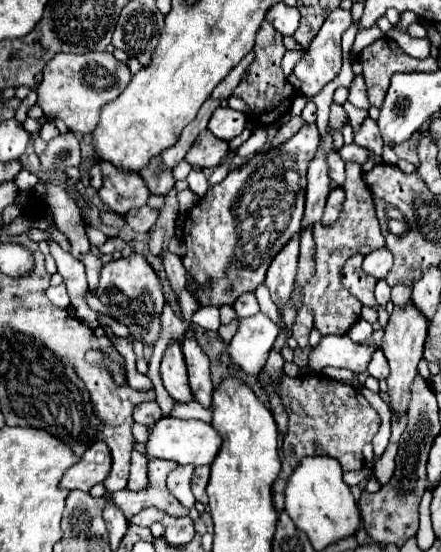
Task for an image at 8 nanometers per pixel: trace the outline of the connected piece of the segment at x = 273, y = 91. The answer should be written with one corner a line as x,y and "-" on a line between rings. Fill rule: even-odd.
263,21
256,35
254,53
256,53
256,57
250,63
250,67
246,69
246,75
244,75
242,83
238,83
238,87
234,89
234,95
244,99
252,107
252,111
258,117
260,123
270,125
270,123
276,123
290,109
290,105
296,97
296,91
286,81
286,77
280,69
280,61
286,53
286,47
282,43
282,35
278,31
274,31
274,27
270,27
270,23
266,23
266,21
-
284,83
286,83
286,95
284,95

